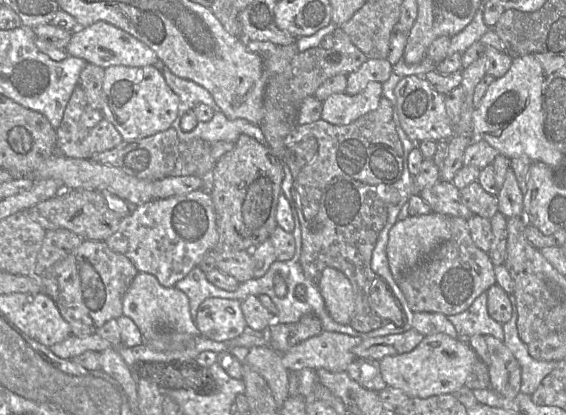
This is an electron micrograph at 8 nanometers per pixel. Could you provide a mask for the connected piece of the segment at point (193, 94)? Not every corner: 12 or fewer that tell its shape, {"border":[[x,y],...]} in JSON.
{"border":[[162,74],[179,97],[179,110],[172,127],[181,142],[180,121],[187,110],[205,104],[216,110],[212,95],[199,84],[174,75]]}

